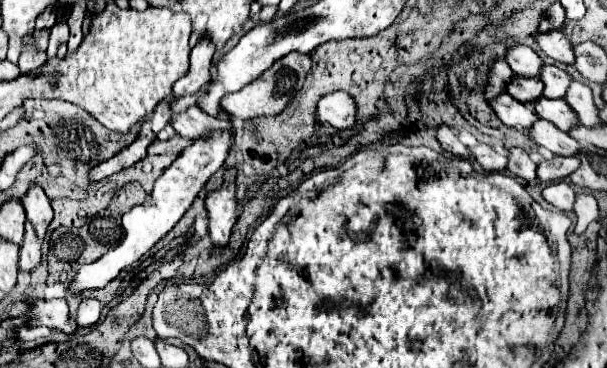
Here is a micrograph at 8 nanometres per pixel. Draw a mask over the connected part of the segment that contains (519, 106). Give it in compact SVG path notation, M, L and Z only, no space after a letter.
M507 92L501 94L499 98L491 100L491 108L501 118L503 124L507 124L511 128L517 128L517 130L523 130L523 132L533 128L533 124L539 120L539 116L537 116L537 112L533 110L531 104L517 102Z

